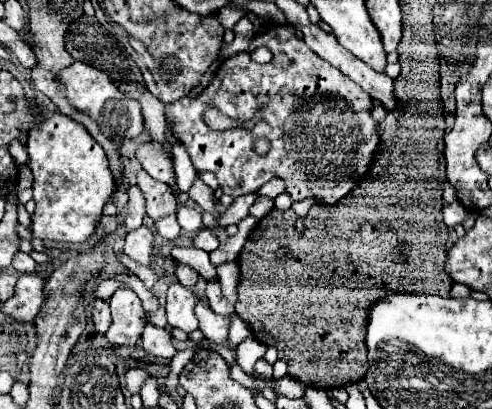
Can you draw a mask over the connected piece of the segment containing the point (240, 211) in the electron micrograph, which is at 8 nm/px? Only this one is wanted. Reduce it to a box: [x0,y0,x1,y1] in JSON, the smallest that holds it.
[217,193,257,229]

